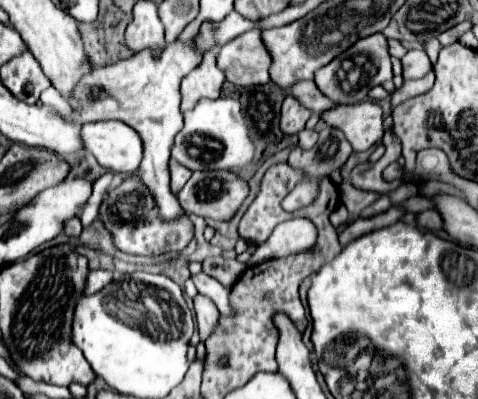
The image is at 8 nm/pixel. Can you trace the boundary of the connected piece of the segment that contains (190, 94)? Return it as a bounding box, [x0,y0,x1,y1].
[181,50,225,112]

